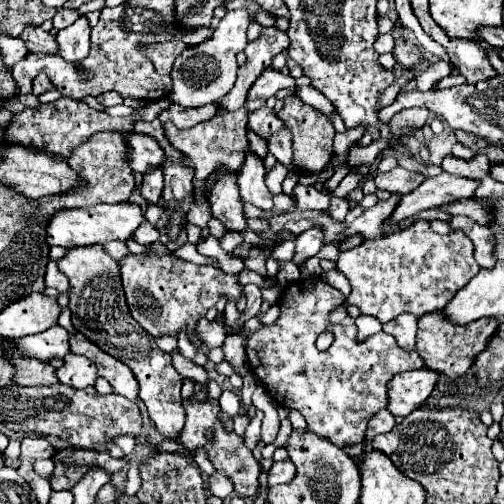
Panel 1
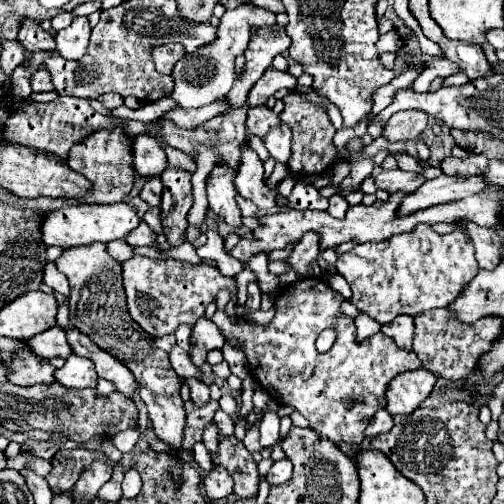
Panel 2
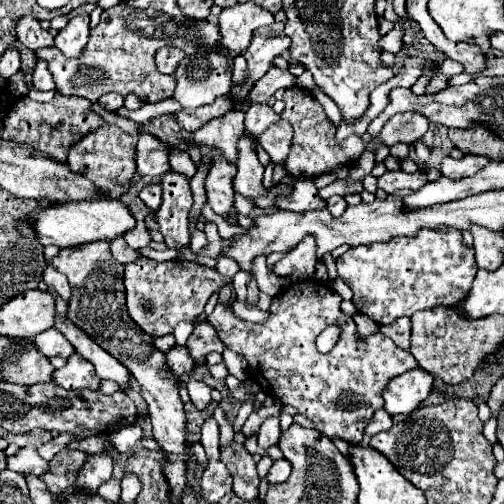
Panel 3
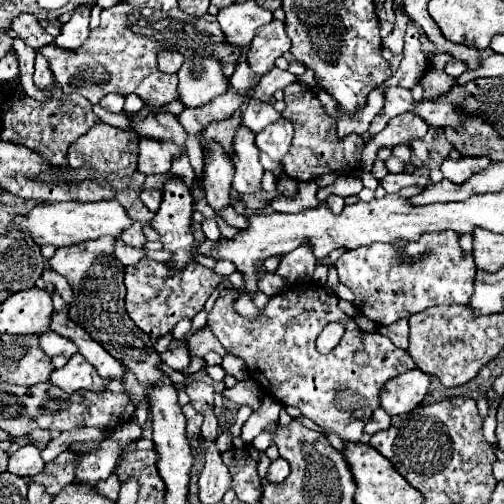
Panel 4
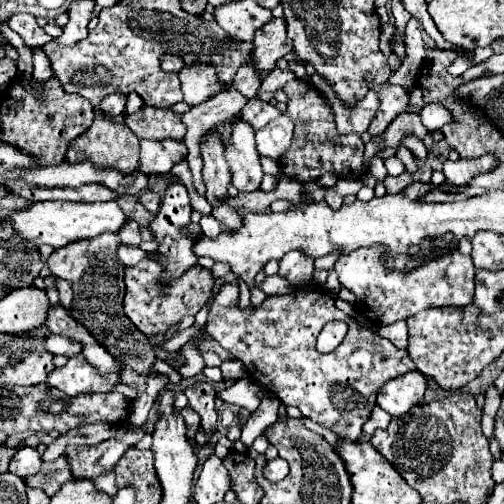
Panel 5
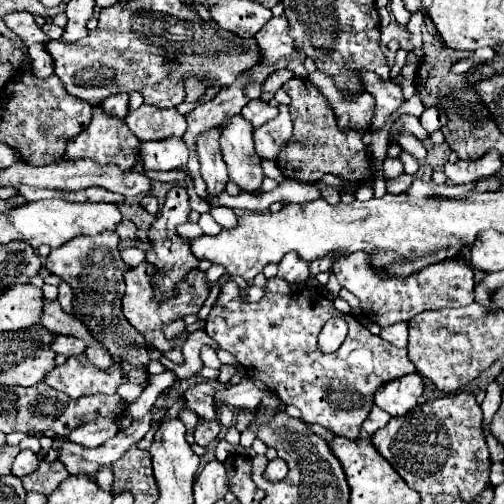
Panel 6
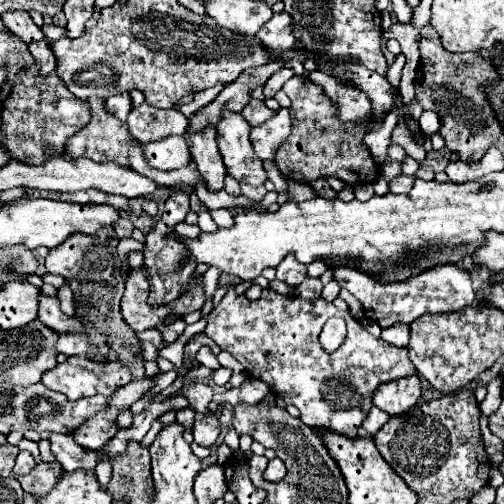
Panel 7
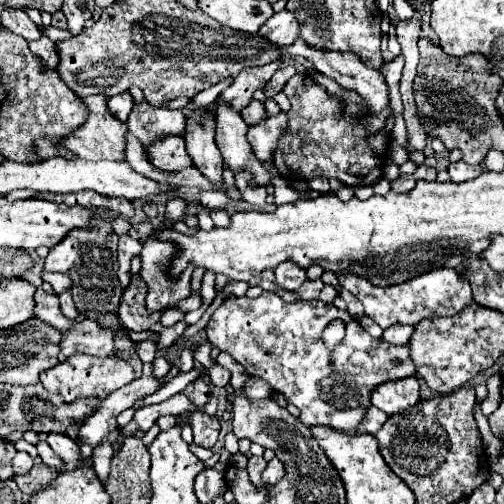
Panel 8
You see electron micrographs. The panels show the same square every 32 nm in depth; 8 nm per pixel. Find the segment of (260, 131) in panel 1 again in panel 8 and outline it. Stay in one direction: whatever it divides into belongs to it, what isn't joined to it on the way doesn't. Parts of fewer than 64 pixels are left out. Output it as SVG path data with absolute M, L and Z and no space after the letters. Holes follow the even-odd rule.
M252 100L240 114L242 114L242 118L244 118L244 122L246 122L248 126L258 124L258 122L262 120L262 116L264 116L264 104L258 102L258 100Z

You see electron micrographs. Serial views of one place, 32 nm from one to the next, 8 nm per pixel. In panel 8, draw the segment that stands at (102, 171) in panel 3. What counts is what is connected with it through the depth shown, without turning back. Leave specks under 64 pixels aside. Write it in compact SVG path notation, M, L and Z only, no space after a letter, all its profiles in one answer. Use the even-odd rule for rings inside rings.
M104 94L86 96L82 102L88 108L88 120L64 138L64 146L84 160L104 160L112 154L120 154L122 160L126 124L110 114Z

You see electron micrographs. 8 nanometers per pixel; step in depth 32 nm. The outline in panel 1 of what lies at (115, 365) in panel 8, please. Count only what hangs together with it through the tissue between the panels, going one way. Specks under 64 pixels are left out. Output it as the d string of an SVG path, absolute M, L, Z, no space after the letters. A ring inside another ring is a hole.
M68 354L64 358L64 366L56 370L56 376L60 380L60 384L72 386L72 388L86 388L86 386L94 386L96 384L96 364L92 360L88 360L86 356L78 356L78 354Z

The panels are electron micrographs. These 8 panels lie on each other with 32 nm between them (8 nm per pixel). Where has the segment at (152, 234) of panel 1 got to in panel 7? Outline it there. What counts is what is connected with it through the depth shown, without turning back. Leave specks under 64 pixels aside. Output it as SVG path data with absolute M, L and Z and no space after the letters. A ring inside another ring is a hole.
M120 216L120 218L118 218L118 224L112 226L112 228L114 228L114 232L118 234L118 238L122 238L122 236L130 236L132 230L134 230L132 222L130 222L126 216Z

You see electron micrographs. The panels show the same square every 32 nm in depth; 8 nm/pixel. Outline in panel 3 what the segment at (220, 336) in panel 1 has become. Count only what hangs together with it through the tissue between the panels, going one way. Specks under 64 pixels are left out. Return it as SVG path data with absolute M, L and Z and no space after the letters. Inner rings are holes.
M202 322L202 324L194 326L194 332L190 334L186 346L190 350L190 356L196 362L204 362L204 356L212 350L216 350L220 354L224 352L224 346L220 344L220 340L216 340L216 332L212 332L208 322Z

